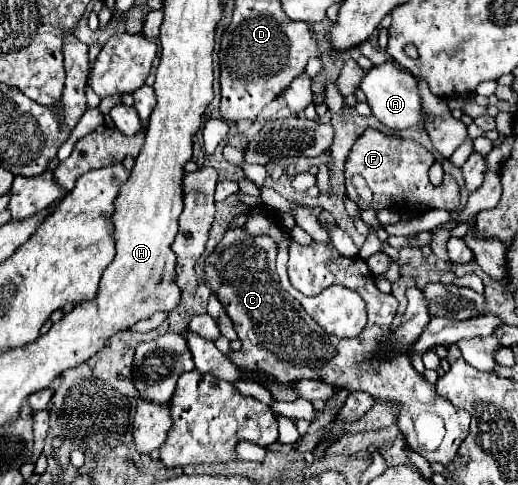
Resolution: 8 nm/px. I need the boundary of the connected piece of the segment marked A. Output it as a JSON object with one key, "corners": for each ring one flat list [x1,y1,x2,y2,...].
{"corners":[[384,63,378,67,372,67,364,79,360,89,366,93,366,101,372,109,372,115,380,119,390,129,406,129,412,125,424,125,422,117,422,105,418,97,418,85,412,73,398,69,392,63]]}

